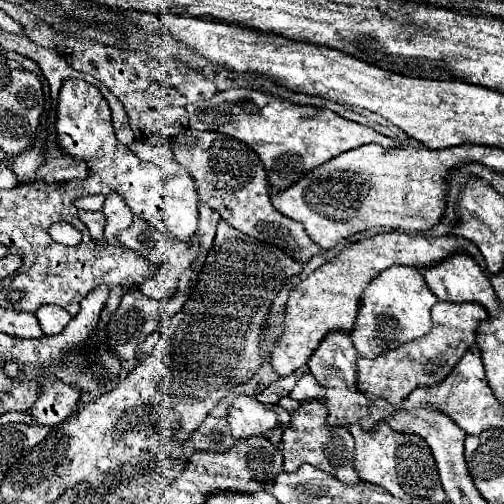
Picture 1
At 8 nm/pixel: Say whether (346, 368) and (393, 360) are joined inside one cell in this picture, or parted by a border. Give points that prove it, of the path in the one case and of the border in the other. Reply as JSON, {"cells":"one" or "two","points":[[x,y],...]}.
{"cells":"two","points":[[359,357],[359,359],[357,360],[357,380],[360,391],[367,394],[368,397],[382,398],[385,399],[388,403],[397,406]]}

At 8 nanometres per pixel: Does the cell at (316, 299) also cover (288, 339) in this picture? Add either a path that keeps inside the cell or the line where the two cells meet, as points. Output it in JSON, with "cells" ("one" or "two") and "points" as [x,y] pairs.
{"cells":"one","points":[[321,315],[298,338]]}

